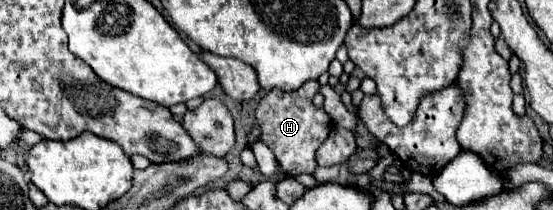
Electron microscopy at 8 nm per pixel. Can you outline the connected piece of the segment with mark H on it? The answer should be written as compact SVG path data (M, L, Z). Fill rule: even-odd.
M310 80L294 92L280 92L274 88L258 102L256 122L262 132L260 138L274 152L280 168L288 176L312 174L316 170L314 152L320 148L320 144L326 140L326 136L332 130L332 120L326 114L326 110L314 106L312 102L318 90L320 90L320 84L316 80Z

